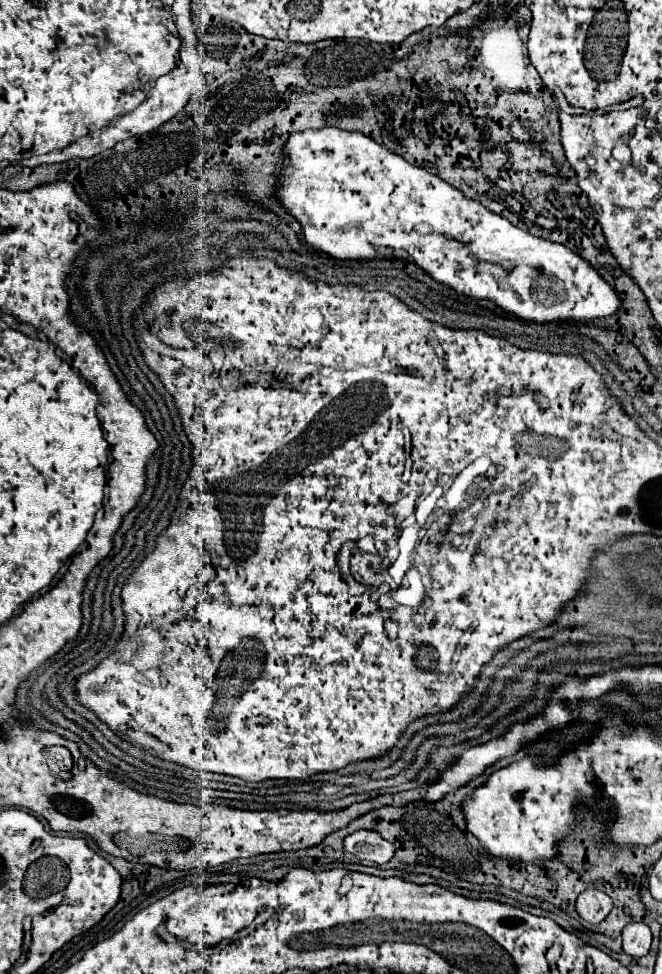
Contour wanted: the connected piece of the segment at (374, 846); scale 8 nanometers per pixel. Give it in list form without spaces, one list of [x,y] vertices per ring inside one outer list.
[[[359,830],[349,834],[345,838],[345,848],[357,858],[371,860],[375,864],[387,864],[395,856],[395,846],[369,830]]]

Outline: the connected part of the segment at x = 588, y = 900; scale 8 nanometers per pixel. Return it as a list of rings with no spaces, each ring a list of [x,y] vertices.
[[[597,889],[584,891],[577,898],[577,902],[575,902],[575,910],[589,924],[599,924],[611,912],[611,898],[605,896],[605,893]]]

